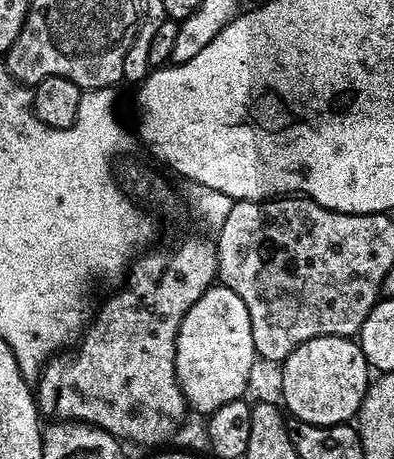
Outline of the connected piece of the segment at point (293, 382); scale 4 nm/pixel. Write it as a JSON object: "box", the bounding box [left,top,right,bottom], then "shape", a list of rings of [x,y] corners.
{"box":[279,335,370,425],"shape":[[[326,335],[306,339],[279,366],[283,408],[295,420],[311,425],[343,425],[359,414],[370,384],[370,366],[362,355],[359,340]]]}

